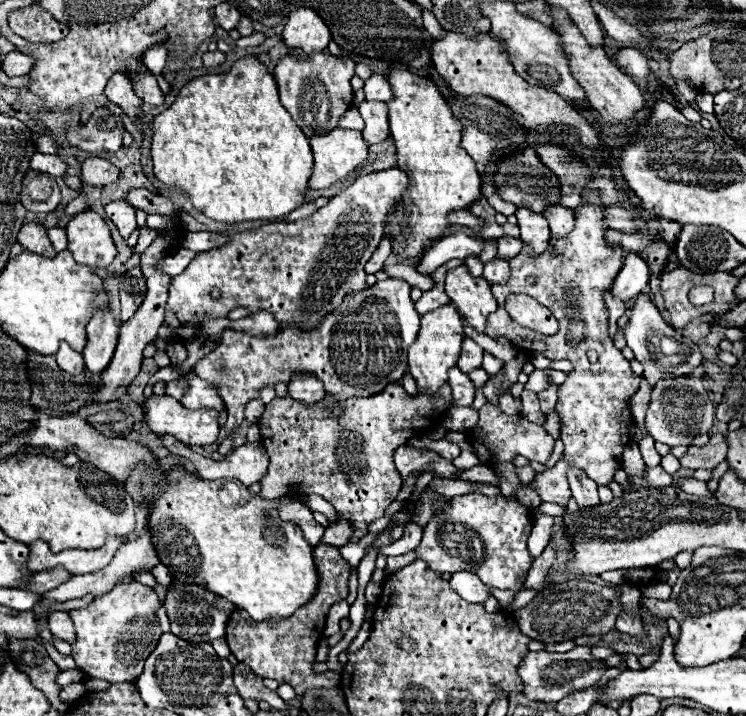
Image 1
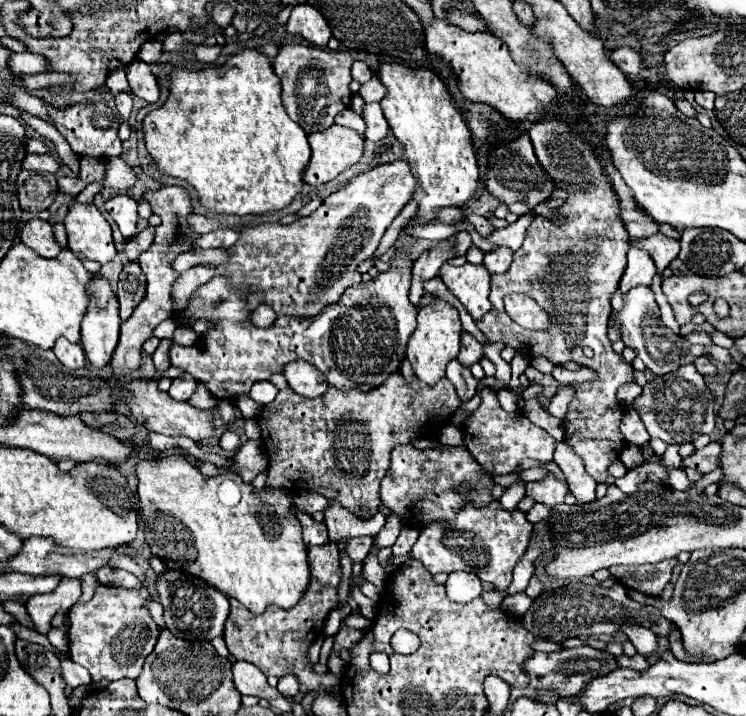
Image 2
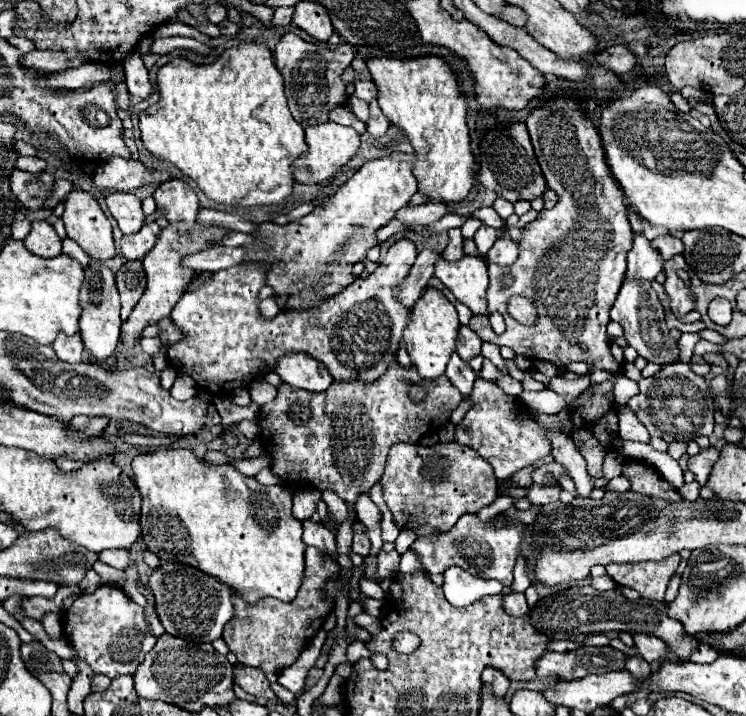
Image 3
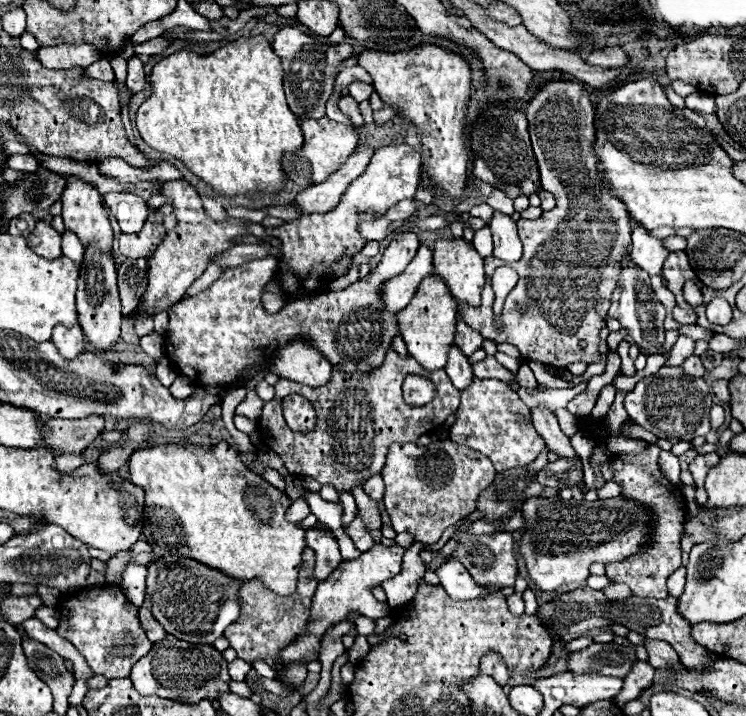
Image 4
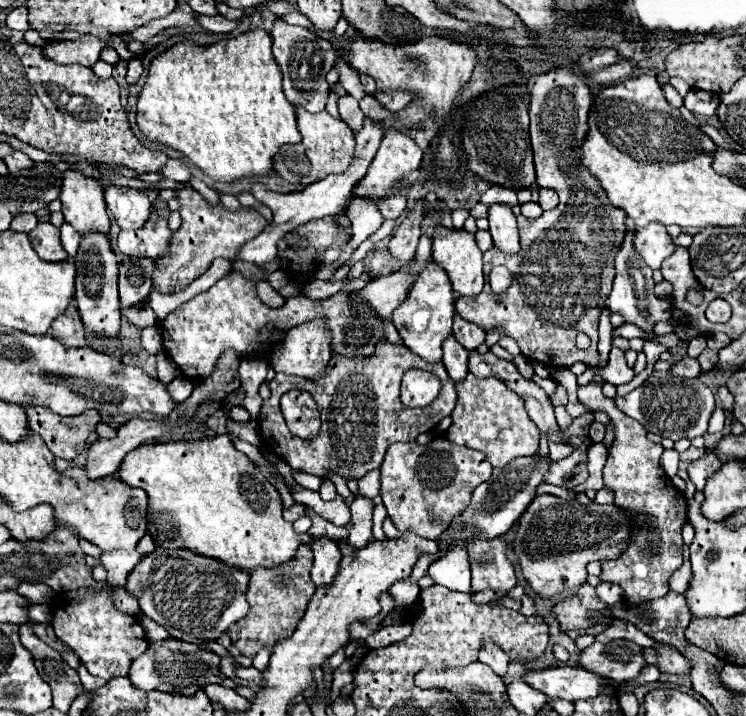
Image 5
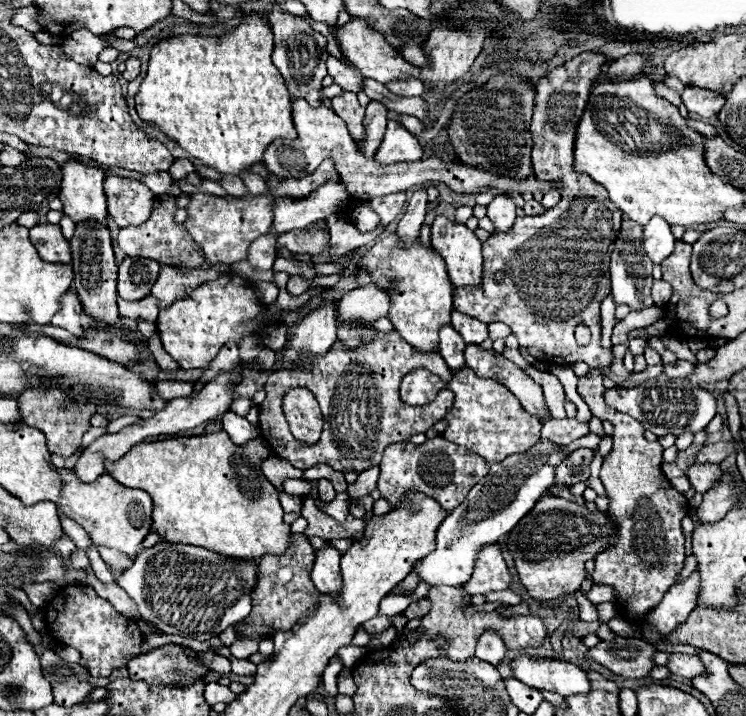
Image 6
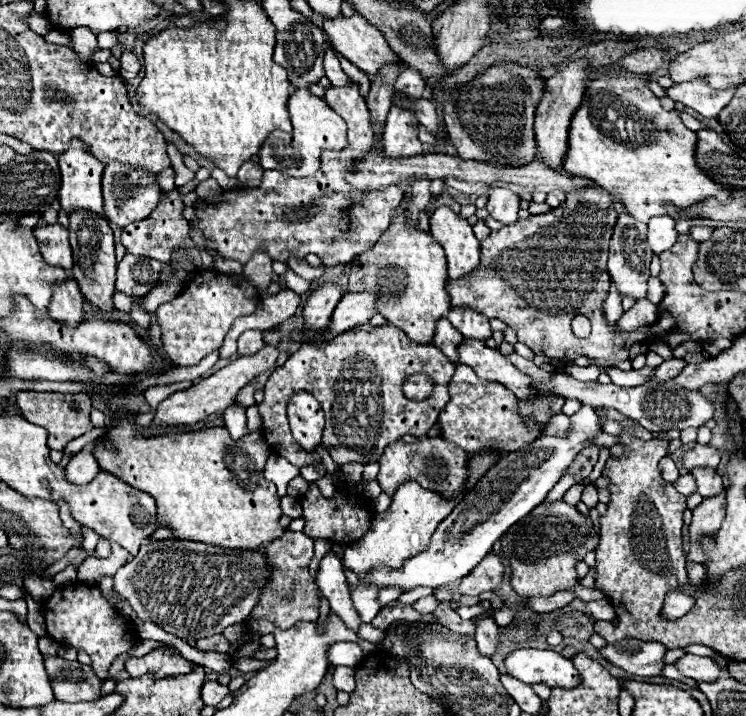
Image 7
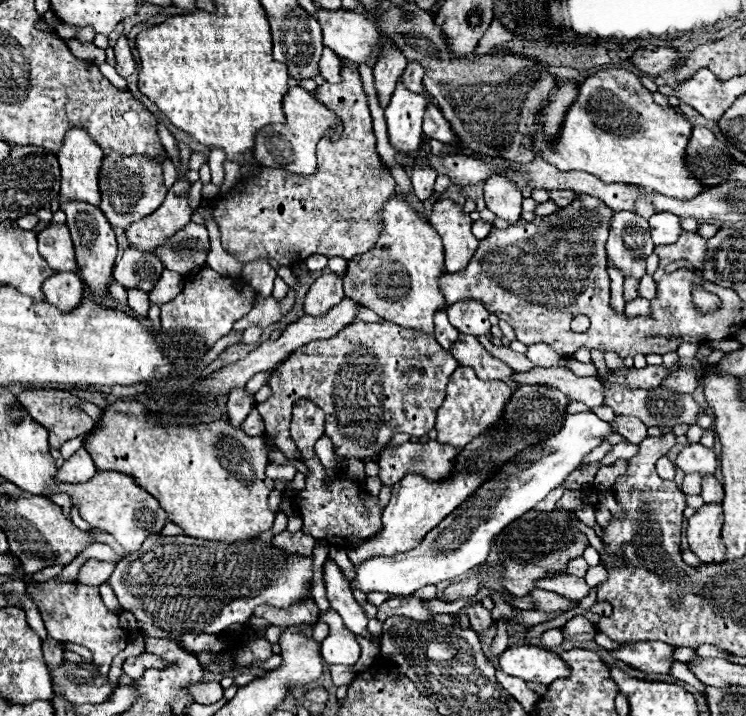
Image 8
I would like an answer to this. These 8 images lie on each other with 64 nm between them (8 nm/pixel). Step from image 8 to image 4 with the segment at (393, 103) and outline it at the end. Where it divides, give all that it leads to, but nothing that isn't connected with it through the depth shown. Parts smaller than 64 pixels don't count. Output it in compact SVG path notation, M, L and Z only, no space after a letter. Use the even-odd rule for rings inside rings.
M392 144L380 148L372 156L364 174L352 180L352 184L346 188L334 210L326 214L306 214L282 226L266 228L266 234L270 238L280 240L282 260L278 260L278 270L272 280L282 292L288 292L284 294L286 302L316 294L330 286L334 280L348 274L352 258L360 254L360 250L368 244L368 240L362 238L358 232L358 224L362 220L360 214L384 216L400 200L412 200L418 180L420 180L420 154L414 152L412 146L408 144Z

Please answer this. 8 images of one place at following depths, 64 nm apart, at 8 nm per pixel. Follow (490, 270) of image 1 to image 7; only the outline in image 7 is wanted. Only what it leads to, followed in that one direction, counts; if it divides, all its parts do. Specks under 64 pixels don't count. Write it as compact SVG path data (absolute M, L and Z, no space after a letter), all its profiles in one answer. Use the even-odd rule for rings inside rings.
M490 186L490 198L486 204L490 216L498 222L502 222L504 226L512 224L518 220L518 210L520 210L520 198L506 190L506 188L498 188L498 186Z

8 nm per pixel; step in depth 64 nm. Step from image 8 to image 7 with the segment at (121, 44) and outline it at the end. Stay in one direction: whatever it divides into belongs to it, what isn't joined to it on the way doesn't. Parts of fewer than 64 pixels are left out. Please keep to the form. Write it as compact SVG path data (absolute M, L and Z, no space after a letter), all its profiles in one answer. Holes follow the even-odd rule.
M122 50L120 64L122 64L122 68L120 68L118 74L120 74L124 80L132 80L132 78L138 76L138 72L140 72L140 62L138 62L138 58L136 58L130 50Z

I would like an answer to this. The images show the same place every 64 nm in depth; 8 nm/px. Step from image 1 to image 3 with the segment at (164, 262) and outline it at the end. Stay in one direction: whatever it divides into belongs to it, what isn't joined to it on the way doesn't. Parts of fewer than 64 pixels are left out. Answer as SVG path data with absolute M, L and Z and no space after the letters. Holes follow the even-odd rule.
M214 246L190 256L182 258L184 268L192 270L208 270L208 272L218 272L224 268L238 266L242 262L244 250L242 248L228 248L228 246Z

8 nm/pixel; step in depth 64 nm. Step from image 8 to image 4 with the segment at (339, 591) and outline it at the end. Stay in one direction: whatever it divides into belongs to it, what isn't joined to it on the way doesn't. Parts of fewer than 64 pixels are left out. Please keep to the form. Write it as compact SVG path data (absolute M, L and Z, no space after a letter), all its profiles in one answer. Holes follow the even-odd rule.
M312 526L312 528L306 530L306 544L310 548L314 548L314 552L316 552L316 570L314 570L314 576L322 582L342 562L336 536L330 534L330 532L326 532L326 530L322 530L322 528Z

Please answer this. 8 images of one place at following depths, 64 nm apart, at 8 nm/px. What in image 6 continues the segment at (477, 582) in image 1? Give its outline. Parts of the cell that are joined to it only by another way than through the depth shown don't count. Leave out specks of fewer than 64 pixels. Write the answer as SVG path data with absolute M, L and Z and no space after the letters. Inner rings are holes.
M540 440L534 448L530 448L524 454L516 454L516 456L508 456L508 460L500 462L500 464L492 464L490 474L480 480L466 496L464 504L460 504L460 508L456 508L450 516L444 518L444 522L440 524L438 532L436 532L436 550L430 552L428 556L420 558L412 570L418 572L420 580L428 582L430 586L454 586L460 588L464 586L470 576L472 576L472 568L478 556L478 550L484 544L494 544L498 542L500 536L508 534L536 504L536 500L540 500L548 486L554 484L554 468L564 460L564 456L560 456L560 452L554 448L554 444L550 440Z

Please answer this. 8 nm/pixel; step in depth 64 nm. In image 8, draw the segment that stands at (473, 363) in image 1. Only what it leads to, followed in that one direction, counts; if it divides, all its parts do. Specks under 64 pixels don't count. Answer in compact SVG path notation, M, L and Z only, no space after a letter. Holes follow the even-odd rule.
M466 300L460 304L452 304L446 308L450 324L458 328L462 334L470 336L486 336L490 334L490 322L488 322L488 310L484 304L476 300Z

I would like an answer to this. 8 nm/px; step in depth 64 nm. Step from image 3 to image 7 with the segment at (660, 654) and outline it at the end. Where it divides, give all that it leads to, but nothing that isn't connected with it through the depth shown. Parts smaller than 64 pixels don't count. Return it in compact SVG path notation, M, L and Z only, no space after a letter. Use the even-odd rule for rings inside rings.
M684 654L680 660L674 662L674 666L676 666L686 678L704 680L704 682L712 682L712 680L716 680L718 674L720 674L720 666L718 666L712 658L694 656L694 654Z

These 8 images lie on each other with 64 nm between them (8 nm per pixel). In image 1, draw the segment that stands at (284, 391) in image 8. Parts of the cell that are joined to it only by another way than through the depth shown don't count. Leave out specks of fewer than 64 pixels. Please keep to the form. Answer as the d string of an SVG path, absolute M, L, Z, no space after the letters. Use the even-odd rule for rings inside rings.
M388 384L388 388L370 398L350 398L344 402L342 416L332 416L328 406L332 404L330 398L324 398L316 406L304 406L290 396L274 398L262 418L258 420L262 444L270 454L270 466L266 476L260 480L260 498L276 500L282 496L296 496L296 494L316 494L330 502L338 516L348 520L354 528L348 542L360 542L368 534L368 526L386 514L386 508L392 504L394 496L402 488L400 472L394 466L394 450L404 446L410 438L420 436L432 430L438 420L454 406L452 404L452 390L448 384L440 388L436 396L418 394L416 398L408 396L402 384Z

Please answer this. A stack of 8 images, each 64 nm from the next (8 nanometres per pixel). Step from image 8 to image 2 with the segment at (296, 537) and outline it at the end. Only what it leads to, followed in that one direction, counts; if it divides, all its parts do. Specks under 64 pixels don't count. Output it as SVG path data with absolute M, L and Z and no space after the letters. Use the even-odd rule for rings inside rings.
M324 544L324 546L312 546L308 550L310 560L310 588L306 590L304 598L296 604L296 608L280 610L280 608L268 608L262 616L252 616L238 600L230 600L230 616L226 620L224 640L232 656L236 660L244 660L260 668L266 676L284 678L288 674L294 674L300 682L300 692L308 694L312 690L330 690L340 682L334 674L316 674L312 670L312 664L308 662L308 650L314 644L314 640L324 630L324 620L328 612L338 604L338 586L342 582L342 568L340 568L340 552L336 544Z

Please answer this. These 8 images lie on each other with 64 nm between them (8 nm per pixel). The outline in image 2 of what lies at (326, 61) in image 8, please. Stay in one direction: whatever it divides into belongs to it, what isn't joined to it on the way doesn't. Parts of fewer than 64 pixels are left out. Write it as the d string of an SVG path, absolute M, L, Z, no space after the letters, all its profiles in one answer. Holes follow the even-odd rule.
M374 76L360 86L358 94L364 98L364 102L380 102L382 98L386 98L386 86L380 82L380 78Z

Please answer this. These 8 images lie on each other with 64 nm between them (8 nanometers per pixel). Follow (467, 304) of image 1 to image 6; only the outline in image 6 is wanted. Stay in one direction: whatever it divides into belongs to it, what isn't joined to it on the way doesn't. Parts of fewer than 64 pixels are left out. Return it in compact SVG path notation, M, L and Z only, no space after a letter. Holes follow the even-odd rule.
M436 216L432 224L432 248L444 258L448 276L456 288L482 284L482 242L464 224Z

